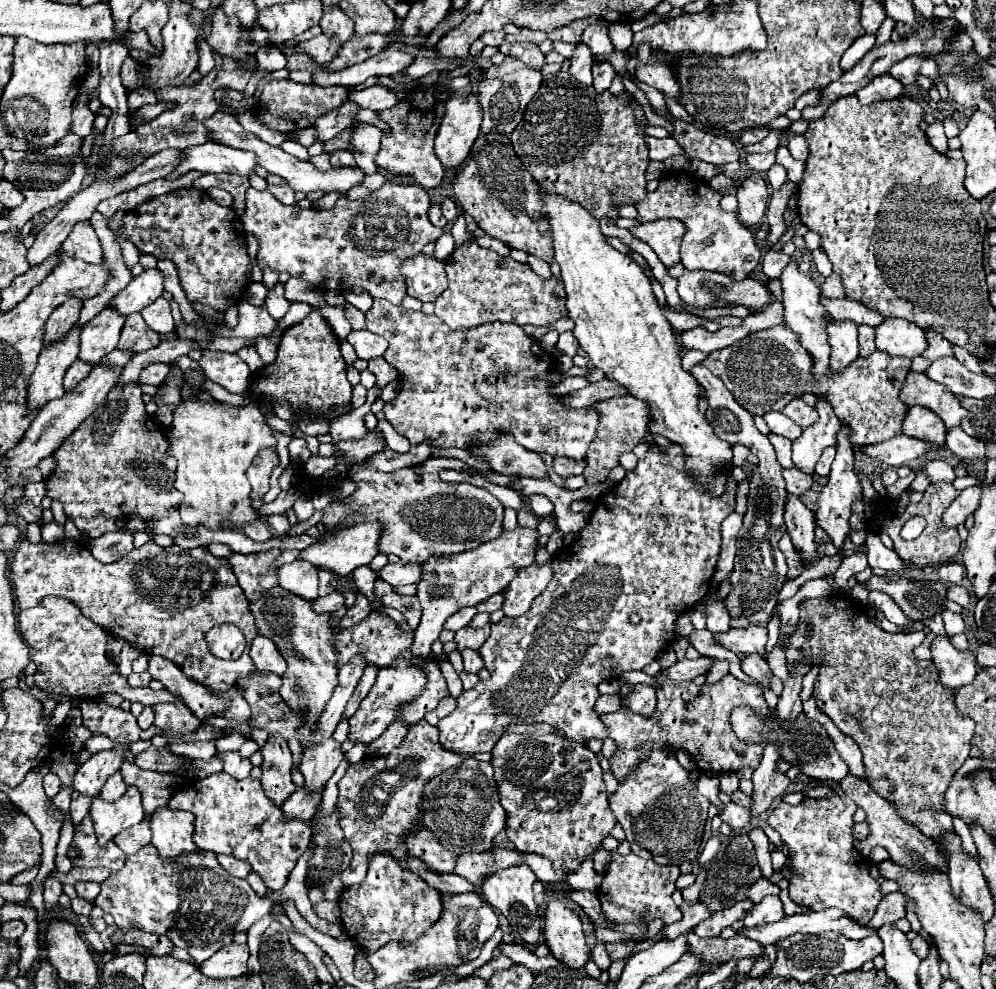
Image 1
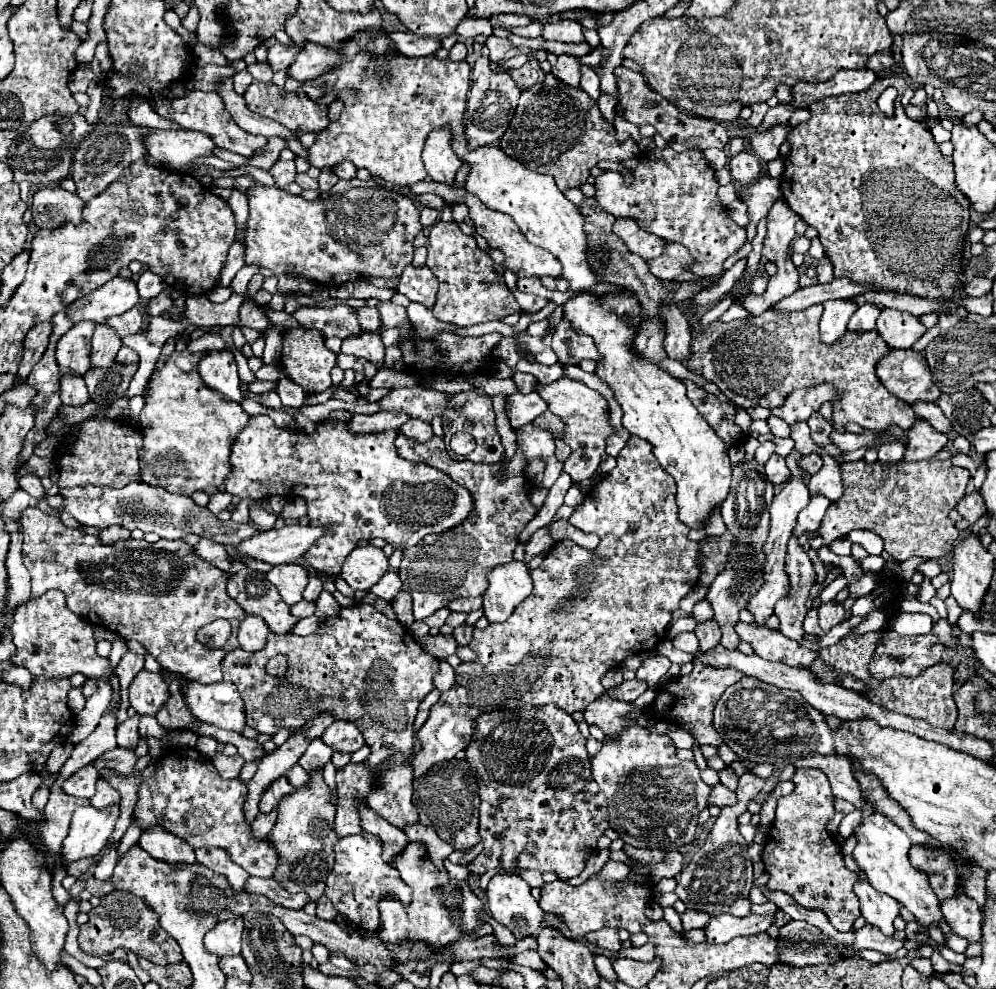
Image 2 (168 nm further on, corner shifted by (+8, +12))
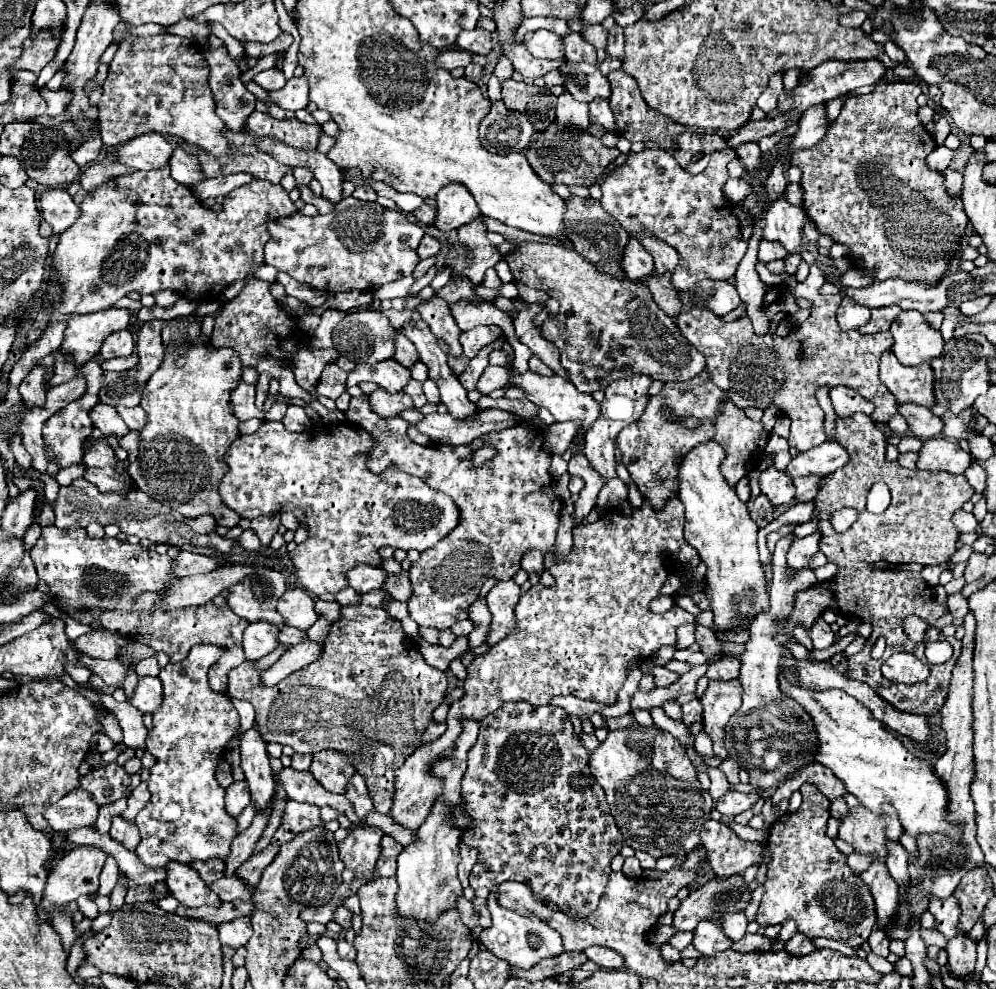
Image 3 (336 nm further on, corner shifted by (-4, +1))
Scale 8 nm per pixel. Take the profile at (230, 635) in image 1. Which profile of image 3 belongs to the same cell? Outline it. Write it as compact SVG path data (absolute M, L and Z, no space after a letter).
M198 645L182 663L168 663L158 675L164 685L164 701L154 713L154 729L146 739L146 749L158 761L148 779L152 799L136 815L142 837L136 853L148 867L164 867L168 861L224 861L238 833L238 821L226 815L226 793L216 779L218 755L238 729L238 713L232 701L214 693L206 681L206 673L218 657L222 657L222 647Z

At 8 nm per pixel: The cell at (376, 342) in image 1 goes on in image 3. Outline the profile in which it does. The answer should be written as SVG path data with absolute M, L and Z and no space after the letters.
M386 359L382 363L358 363L354 371L348 375L348 387L358 385L362 381L372 381L386 391L402 391L410 379L410 369L402 367L394 359Z

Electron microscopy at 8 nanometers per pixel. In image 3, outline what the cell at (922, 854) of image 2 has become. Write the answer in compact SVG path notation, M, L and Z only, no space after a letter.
M954 895L950 899L930 899L928 911L936 917L936 929L940 933L944 933L946 939L952 939L962 933L958 929L960 907L958 907L958 899L954 899Z

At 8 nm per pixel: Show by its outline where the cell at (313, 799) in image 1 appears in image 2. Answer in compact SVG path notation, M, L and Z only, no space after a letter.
M276 810L270 812L270 814L258 814L256 820L250 826L252 836L256 840L262 840L262 836L266 836L270 832L270 828L274 828L274 820L276 820Z

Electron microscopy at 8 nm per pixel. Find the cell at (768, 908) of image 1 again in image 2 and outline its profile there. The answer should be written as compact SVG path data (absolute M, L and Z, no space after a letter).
M740 898L736 900L728 910L729 914L735 917L744 917L750 914L750 900L748 898Z

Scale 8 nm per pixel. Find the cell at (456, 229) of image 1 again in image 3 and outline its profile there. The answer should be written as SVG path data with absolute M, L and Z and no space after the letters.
M494 101L488 115L480 123L482 147L486 147L490 153L498 153L498 155L508 155L512 151L522 153L524 147L530 143L532 133L534 133L534 127L532 127L530 119L526 119L526 115L522 115L520 111L510 111L502 101Z

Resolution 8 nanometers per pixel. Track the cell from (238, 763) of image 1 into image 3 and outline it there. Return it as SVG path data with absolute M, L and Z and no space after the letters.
M246 779L242 781L234 781L228 789L226 789L226 811L232 817L238 817L240 811L250 803L250 789L246 787Z

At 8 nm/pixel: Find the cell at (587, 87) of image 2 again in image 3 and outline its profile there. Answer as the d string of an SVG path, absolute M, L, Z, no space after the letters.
M592 99L590 101L590 123L600 123L608 131L616 131L614 113L610 111L610 103L606 99Z

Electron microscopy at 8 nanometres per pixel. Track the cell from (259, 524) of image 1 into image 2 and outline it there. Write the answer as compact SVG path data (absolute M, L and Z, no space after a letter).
M251 498L241 500L240 504L236 506L236 510L232 512L232 520L234 522L250 522L249 506L255 502Z

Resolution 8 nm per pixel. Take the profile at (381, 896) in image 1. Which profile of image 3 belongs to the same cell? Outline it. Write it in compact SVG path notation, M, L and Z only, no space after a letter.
M354 827L352 833L340 843L340 859L342 863L346 865L346 869L354 871L354 875L358 879L366 879L366 883L372 883L376 875L376 863L380 859L380 853L382 853L382 847L380 847L380 839L382 839L382 829L378 827Z

